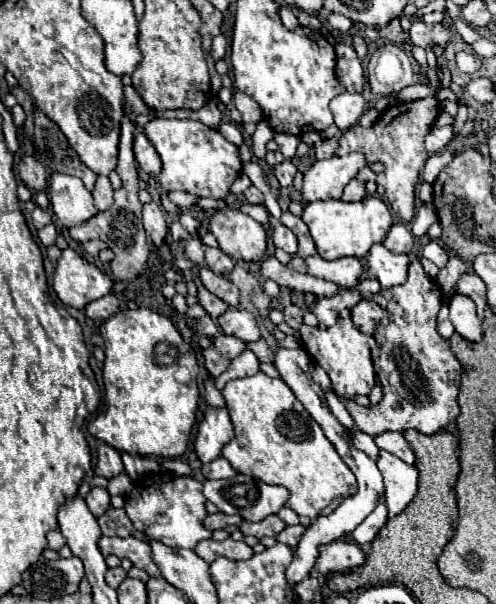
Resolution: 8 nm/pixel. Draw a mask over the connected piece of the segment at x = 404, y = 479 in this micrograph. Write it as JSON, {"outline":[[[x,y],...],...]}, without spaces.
{"outline":[[[381,450],[377,466],[385,480],[385,498],[389,516],[395,516],[405,510],[405,506],[417,494],[417,468],[405,464],[397,456]]]}

